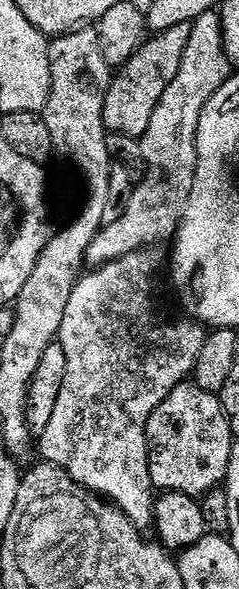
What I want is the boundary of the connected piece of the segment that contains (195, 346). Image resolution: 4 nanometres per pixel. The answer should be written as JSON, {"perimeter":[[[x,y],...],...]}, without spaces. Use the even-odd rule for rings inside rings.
{"perimeter":[[[161,247],[141,248],[139,252],[128,254],[119,260],[113,260],[103,264],[101,268],[87,271],[79,279],[77,286],[72,290],[72,298],[68,298],[68,306],[64,309],[64,322],[58,331],[57,343],[62,345],[68,358],[68,370],[64,378],[64,386],[60,390],[60,398],[56,402],[56,410],[52,412],[52,422],[48,422],[46,429],[40,434],[40,448],[42,444],[41,459],[48,464],[55,464],[58,468],[63,468],[70,473],[78,484],[90,492],[97,492],[99,496],[107,499],[110,503],[121,509],[122,513],[129,518],[139,530],[149,529],[154,522],[154,501],[156,499],[156,489],[150,477],[150,451],[148,450],[148,438],[146,437],[146,427],[148,418],[176,390],[176,386],[187,383],[193,377],[194,367],[200,358],[200,350],[204,350],[204,342],[208,335],[207,329],[193,318],[186,320],[169,320],[166,316],[158,313],[158,300],[154,295],[158,292],[158,275],[164,272],[168,264],[167,253],[162,253]]]}

